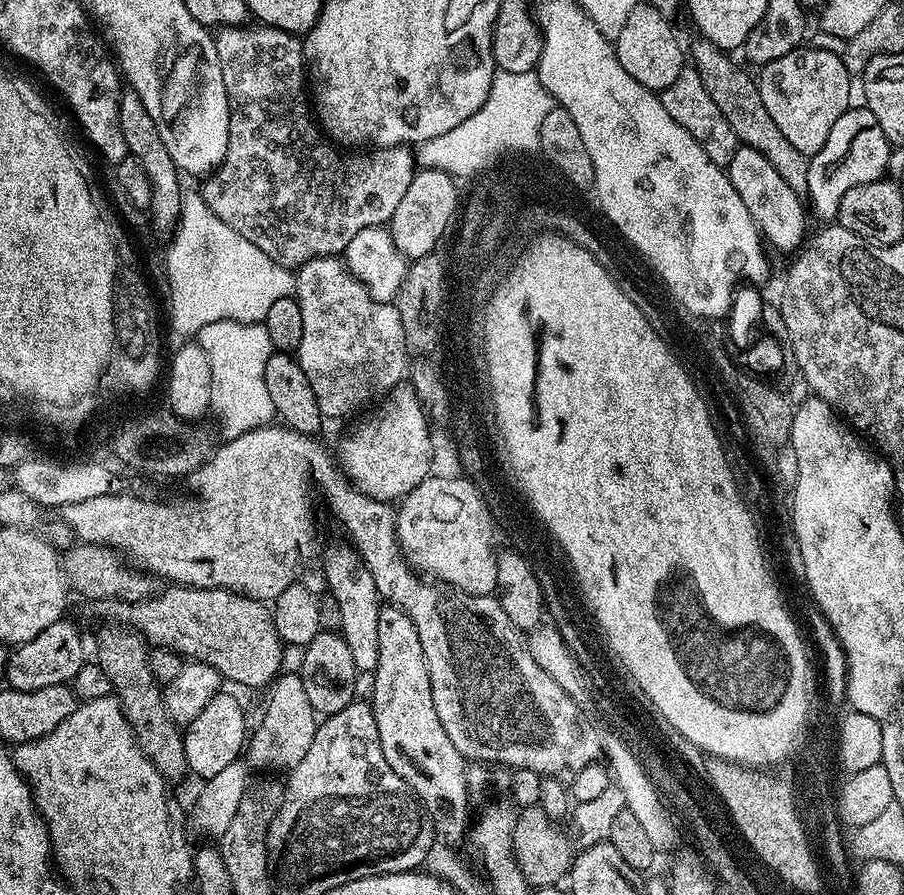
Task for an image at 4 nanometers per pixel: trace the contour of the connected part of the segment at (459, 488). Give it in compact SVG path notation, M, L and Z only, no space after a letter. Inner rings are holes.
M430 474L421 484L414 486L399 501L396 513L396 537L400 543L400 552L404 560L417 573L431 578L441 584L449 584L470 594L490 596L497 591L496 565L497 549L492 549L492 528L494 516L488 513L490 504L486 501L483 491L463 474L457 476L436 476Z

